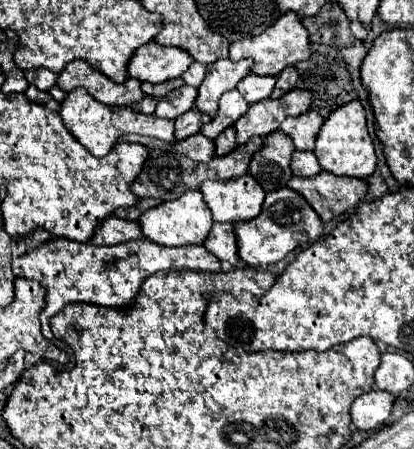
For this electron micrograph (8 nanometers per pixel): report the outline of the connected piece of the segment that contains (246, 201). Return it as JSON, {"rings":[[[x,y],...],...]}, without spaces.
{"rings":[[[244,174],[226,182],[204,182],[200,186],[208,208],[212,210],[214,222],[246,222],[260,214],[264,204],[264,190]]]}

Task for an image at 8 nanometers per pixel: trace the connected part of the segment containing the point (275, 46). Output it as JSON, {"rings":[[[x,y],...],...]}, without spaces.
{"rings":[[[286,12],[274,22],[274,26],[266,28],[258,38],[246,38],[242,42],[230,44],[230,60],[242,60],[252,58],[254,60],[254,74],[258,76],[278,76],[286,66],[292,66],[296,62],[310,58],[310,40],[308,30],[302,26],[298,14]]]}

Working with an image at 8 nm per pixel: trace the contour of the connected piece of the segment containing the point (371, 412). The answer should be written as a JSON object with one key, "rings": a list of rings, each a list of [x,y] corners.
{"rings":[[[372,390],[354,400],[350,408],[352,424],[360,430],[376,430],[382,428],[392,412],[396,396],[384,390]]]}

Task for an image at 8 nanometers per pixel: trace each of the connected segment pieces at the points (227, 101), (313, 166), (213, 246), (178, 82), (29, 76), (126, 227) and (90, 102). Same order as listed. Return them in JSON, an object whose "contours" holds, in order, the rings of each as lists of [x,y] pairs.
{"contours":[[[[230,90],[226,94],[222,94],[220,98],[220,108],[216,112],[216,116],[212,118],[212,122],[208,122],[206,126],[202,126],[202,134],[210,140],[214,140],[222,130],[226,130],[228,126],[232,126],[240,116],[244,116],[248,112],[248,102],[240,96],[238,90]]],[[[294,152],[292,154],[292,172],[294,176],[316,176],[322,172],[318,158],[314,156],[314,152]]],[[[214,224],[204,242],[204,248],[210,250],[218,260],[228,260],[232,266],[242,262],[238,256],[238,242],[234,234],[234,226]]],[[[174,78],[174,80],[168,80],[168,82],[162,82],[162,84],[142,84],[142,90],[144,94],[148,96],[154,96],[154,98],[164,98],[168,92],[176,90],[176,88],[182,88],[184,86],[184,80],[182,78]]],[[[26,70],[24,76],[30,84],[34,84],[38,90],[44,90],[44,92],[48,92],[58,80],[58,74],[50,72],[50,70]]],[[[110,216],[94,232],[92,244],[94,246],[114,246],[114,244],[122,244],[128,240],[140,240],[140,238],[144,238],[144,234],[142,234],[142,228],[138,222]]],[[[82,88],[68,92],[66,100],[62,102],[60,116],[64,120],[64,126],[70,130],[70,134],[96,158],[104,158],[112,150],[112,146],[118,142],[118,138],[124,134],[142,134],[142,136],[150,136],[150,138],[160,138],[164,142],[176,142],[174,120],[162,120],[154,114],[148,116],[148,114],[136,112],[128,106],[100,104]]]]}

